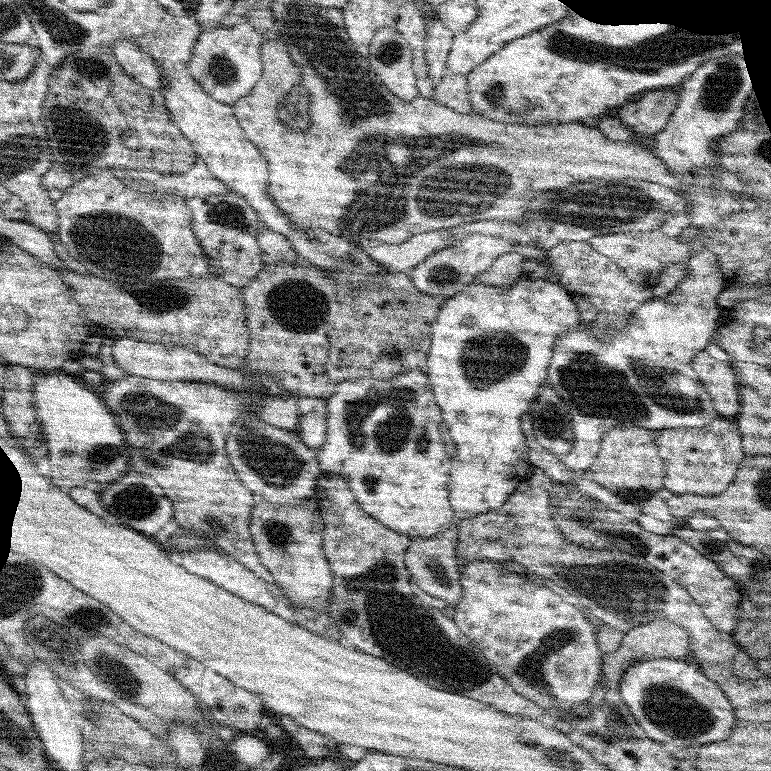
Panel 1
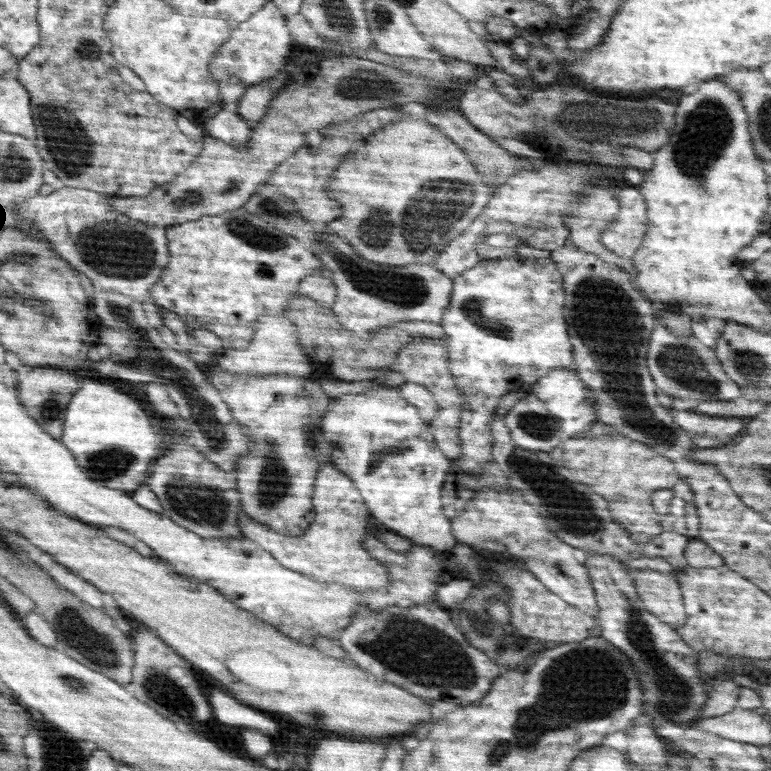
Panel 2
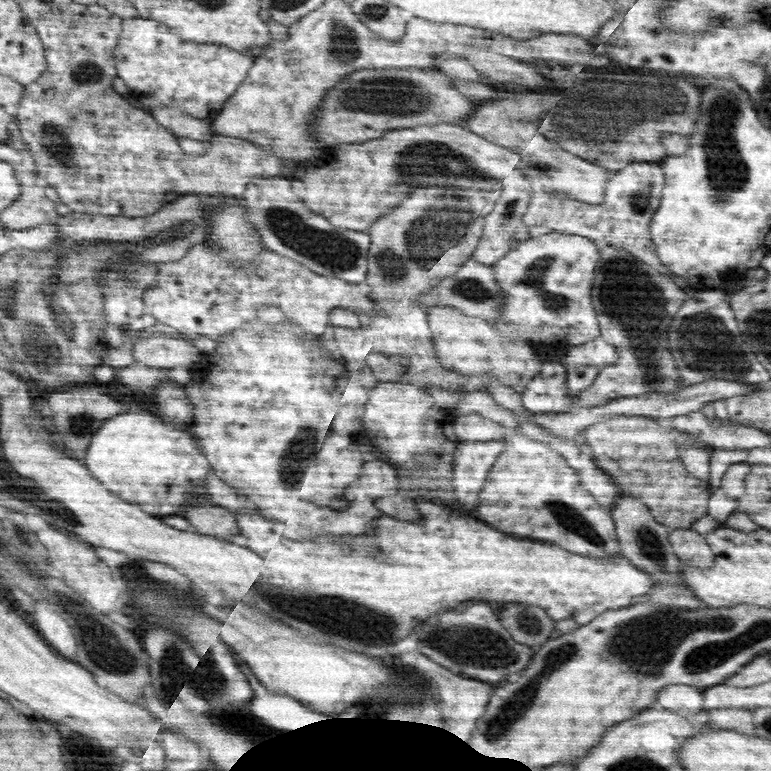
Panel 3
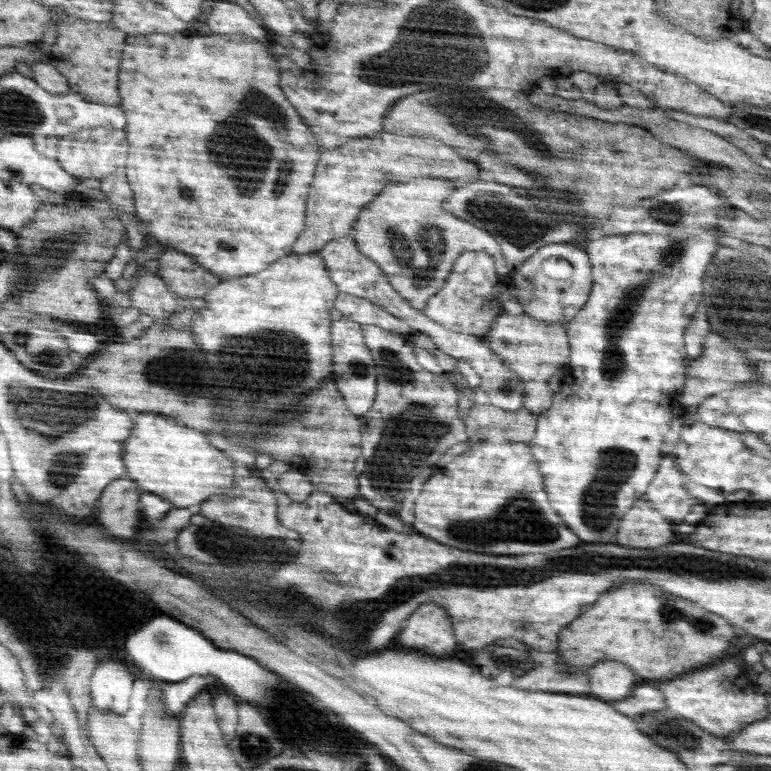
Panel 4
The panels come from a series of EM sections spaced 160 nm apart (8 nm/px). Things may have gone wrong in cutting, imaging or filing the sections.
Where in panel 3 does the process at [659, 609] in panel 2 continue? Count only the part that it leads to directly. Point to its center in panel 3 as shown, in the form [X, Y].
[690, 547]

